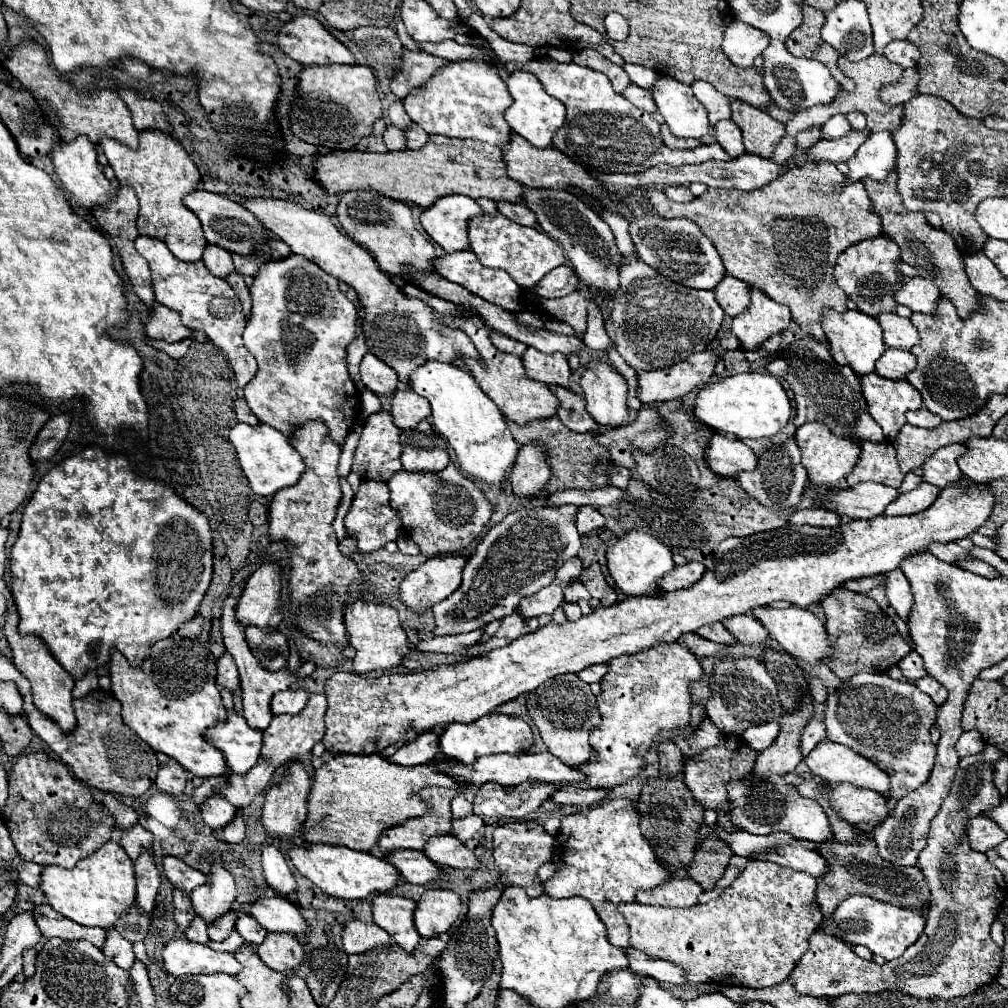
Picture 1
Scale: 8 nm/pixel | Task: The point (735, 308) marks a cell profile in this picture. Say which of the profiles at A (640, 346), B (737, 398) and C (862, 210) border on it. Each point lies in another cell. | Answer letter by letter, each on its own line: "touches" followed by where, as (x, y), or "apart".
A: touches (718, 303)
B: apart
C: touches (739, 279)

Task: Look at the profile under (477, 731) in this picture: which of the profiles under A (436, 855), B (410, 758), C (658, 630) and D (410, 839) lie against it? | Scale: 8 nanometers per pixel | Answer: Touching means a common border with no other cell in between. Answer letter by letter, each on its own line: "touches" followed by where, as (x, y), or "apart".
A: apart
B: touches (438, 745)
C: touches (467, 723)
D: apart

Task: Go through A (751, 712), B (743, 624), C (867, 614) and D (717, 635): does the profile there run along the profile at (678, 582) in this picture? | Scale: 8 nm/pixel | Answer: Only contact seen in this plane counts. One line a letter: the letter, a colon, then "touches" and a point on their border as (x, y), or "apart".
A: apart
B: apart
C: apart
D: apart

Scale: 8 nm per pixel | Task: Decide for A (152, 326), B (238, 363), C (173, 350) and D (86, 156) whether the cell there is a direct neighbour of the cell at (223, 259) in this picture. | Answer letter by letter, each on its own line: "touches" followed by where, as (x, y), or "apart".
A: apart
B: touches (210, 271)
C: apart
D: apart

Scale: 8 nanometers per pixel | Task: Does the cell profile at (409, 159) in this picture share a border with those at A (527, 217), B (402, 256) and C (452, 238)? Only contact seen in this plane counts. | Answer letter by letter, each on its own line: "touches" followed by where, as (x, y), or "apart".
A: touches (508, 201)
B: touches (379, 194)
C: touches (449, 195)

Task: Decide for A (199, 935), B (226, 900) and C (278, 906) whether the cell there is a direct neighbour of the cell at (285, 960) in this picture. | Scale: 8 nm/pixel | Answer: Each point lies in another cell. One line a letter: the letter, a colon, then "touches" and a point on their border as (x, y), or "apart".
A: apart
B: apart
C: touches (282, 931)

